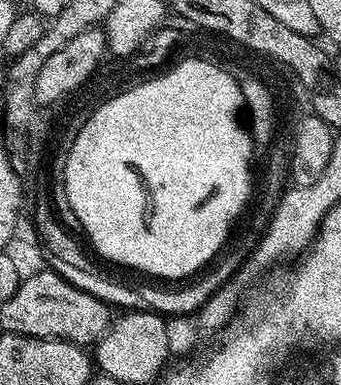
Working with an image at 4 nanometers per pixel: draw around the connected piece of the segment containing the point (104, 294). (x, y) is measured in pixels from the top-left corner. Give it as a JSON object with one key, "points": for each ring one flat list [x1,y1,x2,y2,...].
{"points":[[244,244,238,245,236,248,231,248,219,257,218,266,213,265,210,269,205,271,205,274,189,284,184,284,182,288,174,289,166,286,149,285,144,286,140,290,136,290,130,286,108,280,106,278,90,278,87,273,74,271,69,263,64,263,62,260,51,261,51,269,56,273,67,279,68,282,74,284,78,289,85,291,87,294,94,296,96,299,100,299,107,303,109,306,116,308,120,307,120,310,148,310,152,313,157,313,164,316,164,306,156,306,156,302,152,302,152,294,164,294,164,298,168,298,168,316,176,318,178,314,184,314,180,316,190,316,188,314,194,312,197,313,200,309,203,309,206,300,210,296,214,295,223,287,227,285,233,278,231,278,243,264,249,259,250,248]]}

